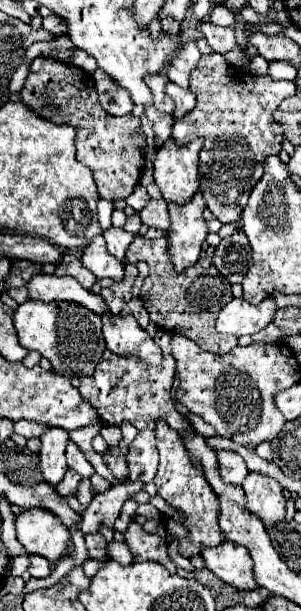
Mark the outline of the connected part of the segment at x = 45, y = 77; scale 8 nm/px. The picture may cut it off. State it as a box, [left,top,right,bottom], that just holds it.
[21,58,145,200]

